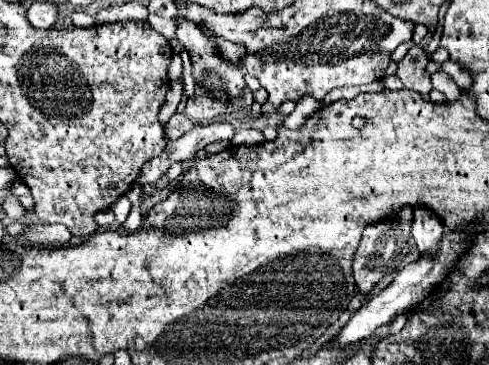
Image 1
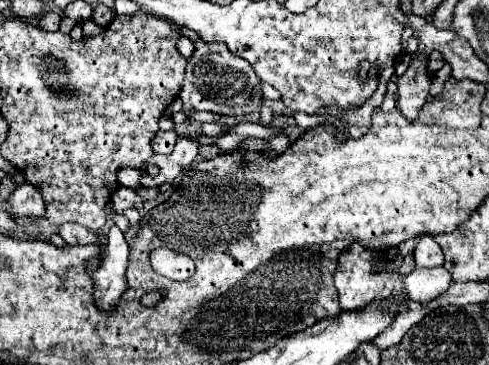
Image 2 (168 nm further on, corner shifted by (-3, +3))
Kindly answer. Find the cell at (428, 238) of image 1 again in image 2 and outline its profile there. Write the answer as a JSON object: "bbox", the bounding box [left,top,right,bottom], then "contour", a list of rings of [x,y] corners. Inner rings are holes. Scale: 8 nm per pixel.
{"bbox":[414,234,444,268],"contour":[[[424,234],[424,236],[420,236],[420,242],[414,250],[414,260],[416,260],[418,268],[422,268],[422,266],[434,268],[434,266],[442,266],[444,254],[440,250],[440,244],[432,236]]]}

